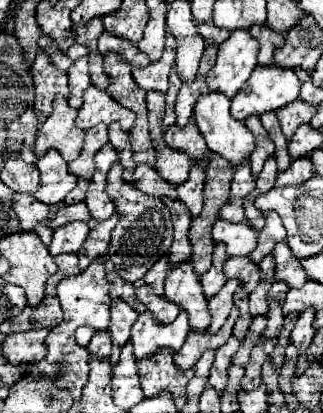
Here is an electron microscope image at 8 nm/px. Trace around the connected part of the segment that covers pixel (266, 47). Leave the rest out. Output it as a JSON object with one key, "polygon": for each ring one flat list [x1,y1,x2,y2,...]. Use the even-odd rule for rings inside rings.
{"polygon":[[268,24,260,26,260,54,258,54,258,64,272,64,272,54,276,48,284,44,284,36,276,30,272,30]]}

